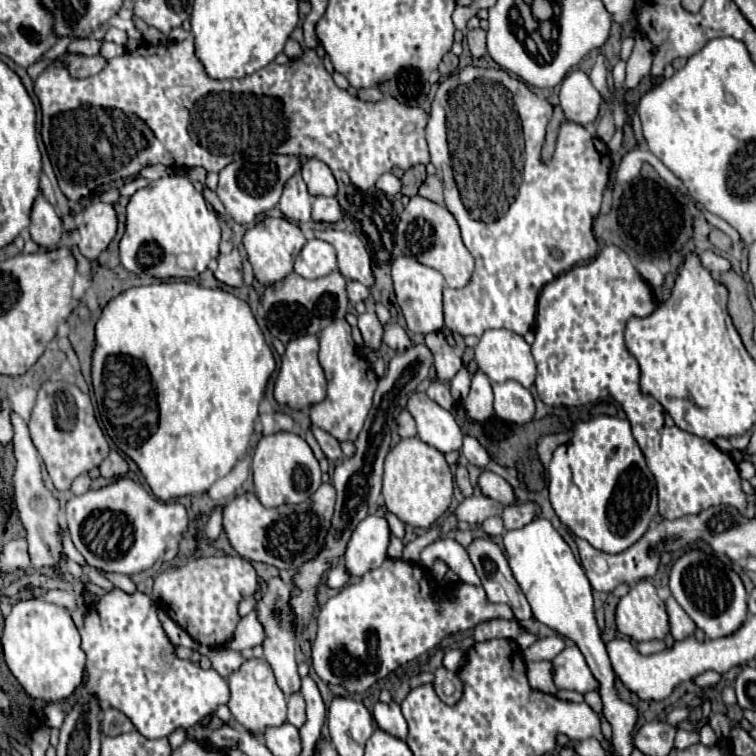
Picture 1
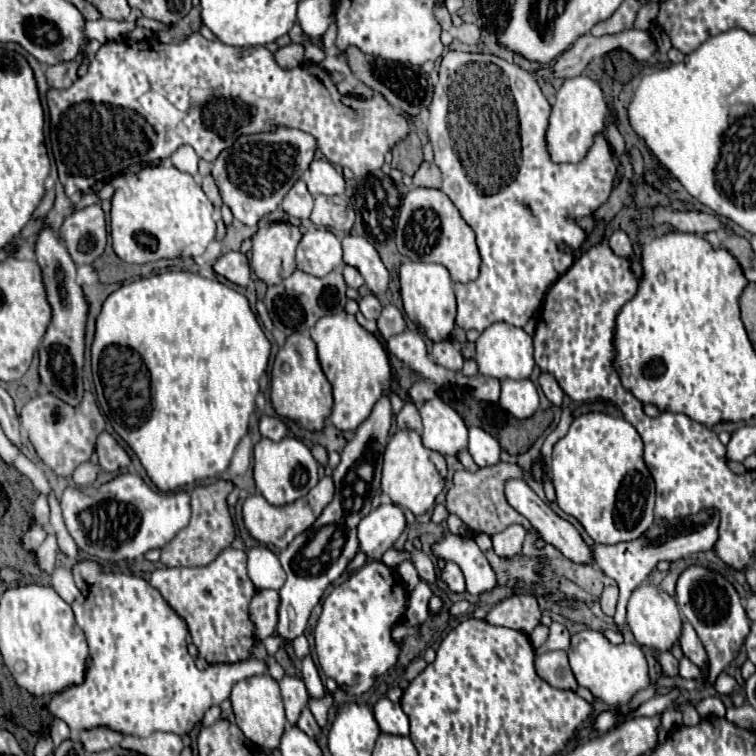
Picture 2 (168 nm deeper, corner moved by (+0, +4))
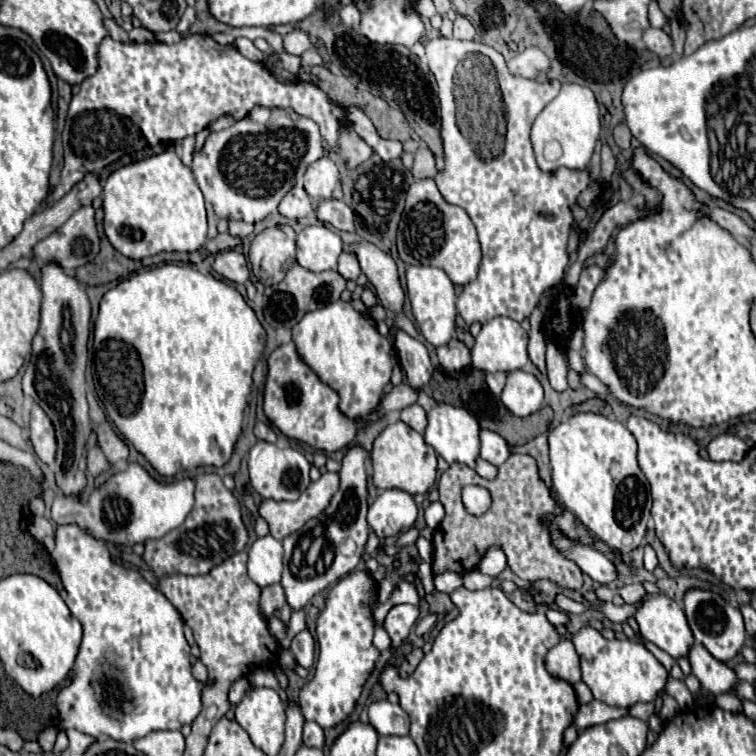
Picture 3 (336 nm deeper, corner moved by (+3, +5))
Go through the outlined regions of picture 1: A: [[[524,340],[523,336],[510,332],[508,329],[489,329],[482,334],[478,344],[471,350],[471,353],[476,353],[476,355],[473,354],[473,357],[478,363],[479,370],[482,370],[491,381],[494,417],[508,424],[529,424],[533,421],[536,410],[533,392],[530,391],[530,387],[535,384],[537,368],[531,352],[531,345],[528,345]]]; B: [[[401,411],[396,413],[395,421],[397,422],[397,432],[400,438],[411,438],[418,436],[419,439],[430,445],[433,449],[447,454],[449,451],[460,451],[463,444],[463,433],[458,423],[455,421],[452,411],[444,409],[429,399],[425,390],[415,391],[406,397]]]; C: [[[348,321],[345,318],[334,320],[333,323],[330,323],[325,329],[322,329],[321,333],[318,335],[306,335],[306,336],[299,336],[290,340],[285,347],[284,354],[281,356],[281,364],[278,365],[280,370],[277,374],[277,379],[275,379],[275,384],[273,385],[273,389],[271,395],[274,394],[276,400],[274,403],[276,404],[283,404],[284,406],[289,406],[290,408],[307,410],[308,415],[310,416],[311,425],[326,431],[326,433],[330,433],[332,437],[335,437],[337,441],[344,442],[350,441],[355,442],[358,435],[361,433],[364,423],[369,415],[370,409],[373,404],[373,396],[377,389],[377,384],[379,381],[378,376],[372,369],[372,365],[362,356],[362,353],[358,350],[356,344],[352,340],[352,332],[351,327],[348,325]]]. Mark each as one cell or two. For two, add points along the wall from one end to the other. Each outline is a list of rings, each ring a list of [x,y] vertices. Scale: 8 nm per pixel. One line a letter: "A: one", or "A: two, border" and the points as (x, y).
A: two, border (491, 382), (515, 380), (529, 390)
B: two, border (403, 407), (413, 418), (417, 435)
C: two, border (318, 335), (318, 361), (326, 379), (326, 392), (322, 400), (311, 404), (307, 409)

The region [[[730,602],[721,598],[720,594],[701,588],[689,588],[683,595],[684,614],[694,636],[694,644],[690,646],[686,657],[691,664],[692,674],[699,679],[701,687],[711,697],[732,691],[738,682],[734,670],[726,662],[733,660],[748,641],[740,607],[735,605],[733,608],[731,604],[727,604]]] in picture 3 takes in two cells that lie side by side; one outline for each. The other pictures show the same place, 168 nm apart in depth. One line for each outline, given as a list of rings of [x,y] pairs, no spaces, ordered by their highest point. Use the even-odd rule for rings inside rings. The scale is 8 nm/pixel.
[[[689,588],[683,595],[683,609],[687,623],[694,636],[694,643],[703,644],[705,649],[719,662],[729,662],[740,653],[748,641],[743,615],[739,605],[731,606],[731,601],[721,598],[710,590]]]
[[[692,644],[686,657],[691,664],[692,674],[699,679],[701,687],[711,697],[732,691],[738,682],[734,670],[711,656],[703,644]]]

